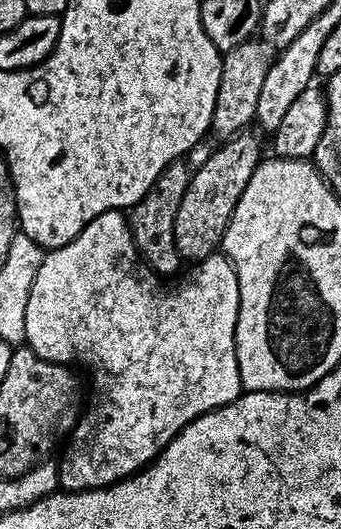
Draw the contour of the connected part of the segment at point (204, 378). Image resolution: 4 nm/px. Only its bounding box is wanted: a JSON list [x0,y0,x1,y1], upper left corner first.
[24,210,242,492]

